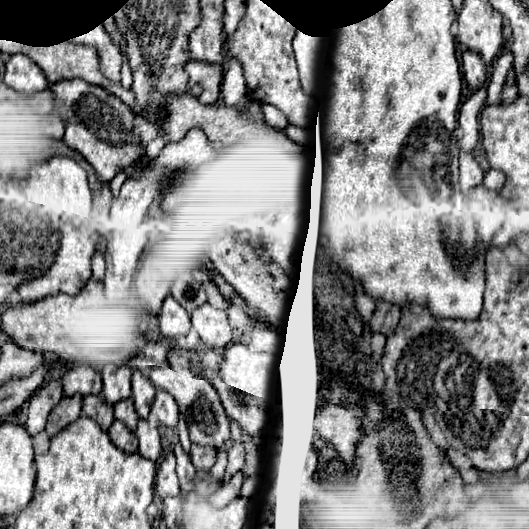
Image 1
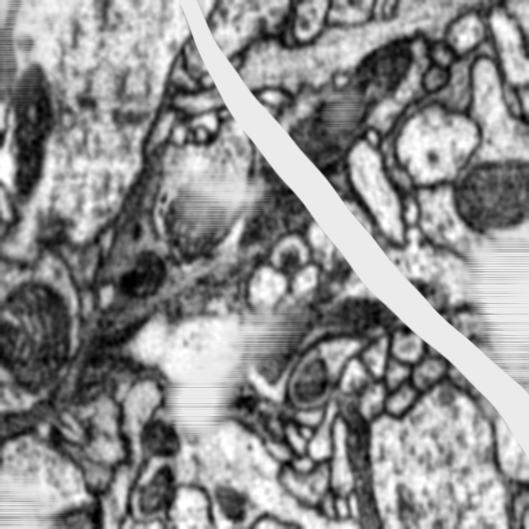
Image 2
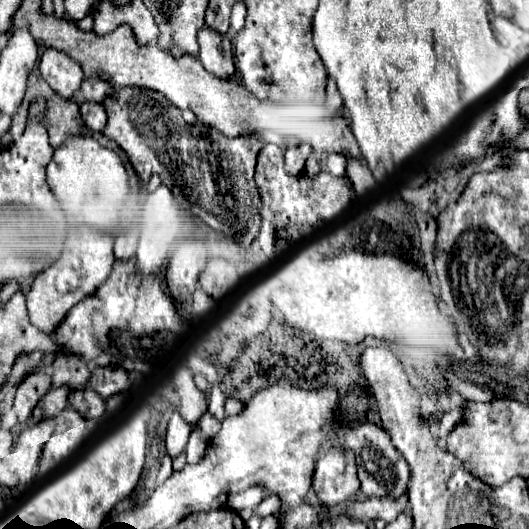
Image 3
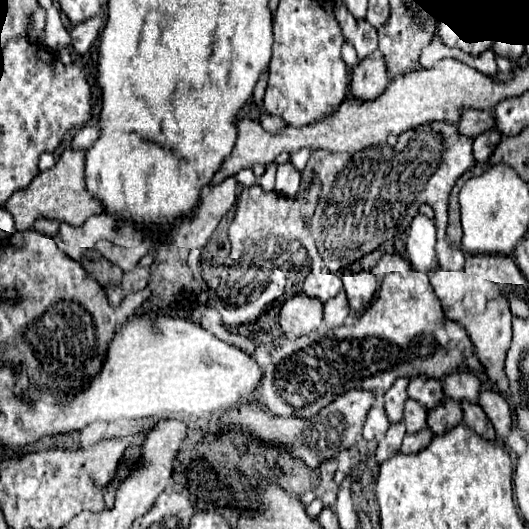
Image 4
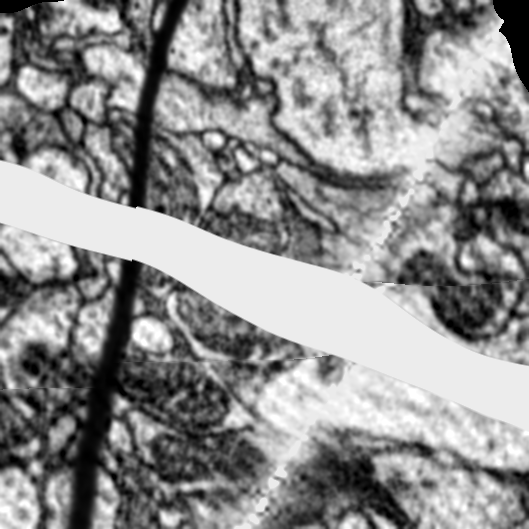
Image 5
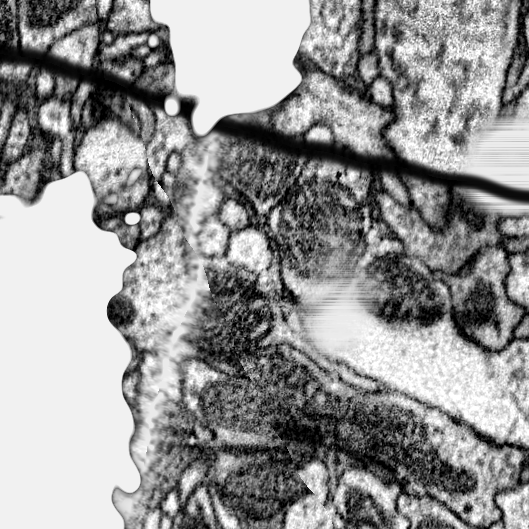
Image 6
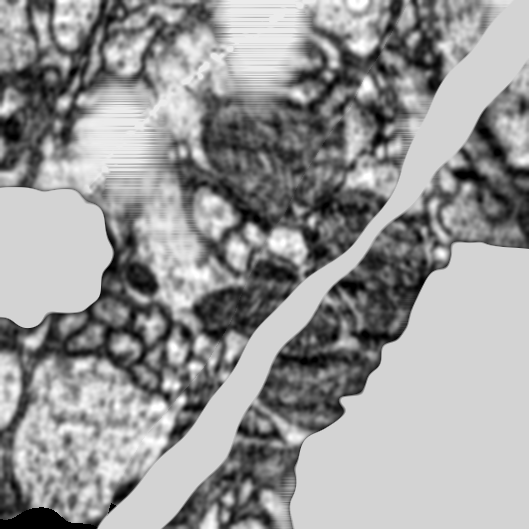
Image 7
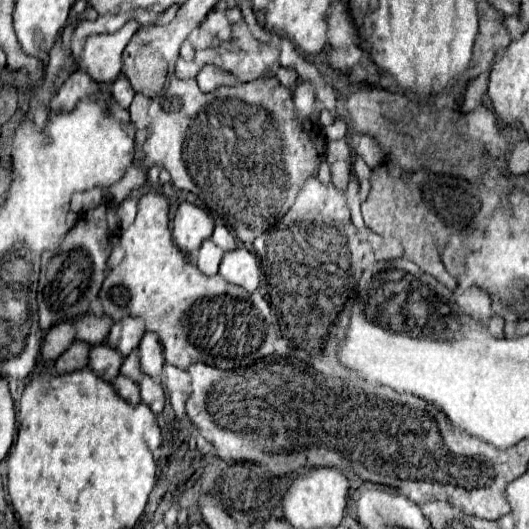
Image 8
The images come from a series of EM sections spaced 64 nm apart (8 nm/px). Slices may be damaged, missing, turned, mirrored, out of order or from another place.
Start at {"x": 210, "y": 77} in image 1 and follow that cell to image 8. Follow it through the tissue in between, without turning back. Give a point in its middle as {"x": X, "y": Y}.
{"x": 217, "y": 30}

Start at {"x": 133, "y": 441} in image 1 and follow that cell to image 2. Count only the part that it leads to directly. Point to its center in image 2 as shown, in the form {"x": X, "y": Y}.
{"x": 396, "y": 403}

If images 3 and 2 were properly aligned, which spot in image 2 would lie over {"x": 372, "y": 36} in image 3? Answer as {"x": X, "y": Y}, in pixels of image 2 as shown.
{"x": 142, "y": 6}

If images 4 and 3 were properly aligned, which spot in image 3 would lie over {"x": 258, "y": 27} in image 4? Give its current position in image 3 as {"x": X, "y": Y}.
{"x": 334, "y": 17}

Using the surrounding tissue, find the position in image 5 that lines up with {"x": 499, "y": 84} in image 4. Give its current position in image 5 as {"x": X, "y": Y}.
{"x": 55, "y": 58}

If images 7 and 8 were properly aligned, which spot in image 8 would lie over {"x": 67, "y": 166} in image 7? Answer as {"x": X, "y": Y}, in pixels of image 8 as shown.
{"x": 49, "y": 170}

